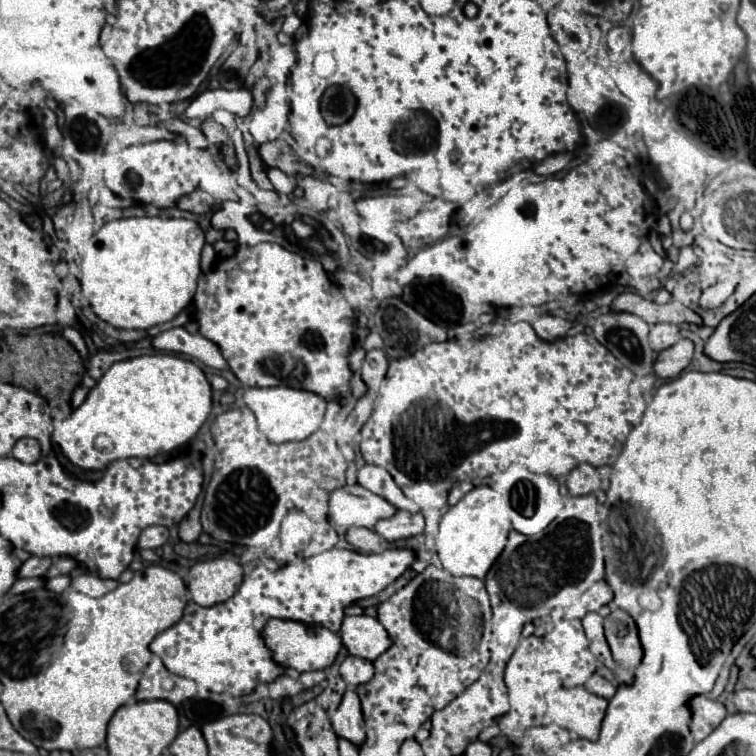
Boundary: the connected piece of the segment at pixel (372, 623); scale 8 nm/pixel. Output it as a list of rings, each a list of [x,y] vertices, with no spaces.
[[[347,616],[341,626],[341,640],[351,656],[359,656],[369,662],[377,660],[387,652],[387,648],[391,648],[387,630],[371,616]]]

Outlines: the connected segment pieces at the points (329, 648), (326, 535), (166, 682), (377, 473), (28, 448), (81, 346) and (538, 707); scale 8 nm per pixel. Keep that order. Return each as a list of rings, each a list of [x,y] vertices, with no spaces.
[[[271,620],[263,630],[263,638],[267,642],[267,648],[273,652],[275,662],[283,668],[295,668],[297,672],[325,670],[335,662],[341,650],[339,634],[321,626],[305,626],[293,620]]]
[[[329,506],[329,522],[327,524],[315,524],[313,520],[309,520],[305,514],[301,512],[289,512],[283,520],[281,520],[281,526],[277,530],[277,536],[273,540],[277,541],[277,546],[280,546],[281,551],[288,548],[288,552],[299,552],[296,555],[296,561],[292,563],[299,564],[311,556],[317,556],[321,552],[327,552],[327,550],[333,550],[333,548],[345,548],[345,550],[355,550],[355,552],[360,552],[356,550],[352,545],[350,545],[346,540],[346,534],[349,531],[349,528],[343,528],[335,522],[335,518],[331,516],[331,506]]]
[[[153,656],[149,666],[143,672],[143,678],[139,682],[137,700],[167,700],[171,704],[181,704],[185,700],[191,700],[197,694],[197,684],[189,678],[175,676],[169,672],[159,656]]]
[[[367,464],[357,472],[357,480],[363,488],[371,490],[377,496],[383,496],[387,502],[397,506],[399,510],[409,510],[415,512],[415,504],[401,492],[401,488],[393,482],[391,474],[385,468]]]
[[[21,438],[13,450],[11,450],[11,456],[17,458],[19,462],[25,462],[25,464],[33,464],[41,458],[41,448],[39,448],[39,442],[33,440],[33,438]]]
[[[64,326],[62,329],[62,336],[66,340],[69,340],[75,348],[77,348],[77,352],[83,356],[83,358],[87,358],[89,356],[89,352],[87,352],[87,346],[85,346],[85,340],[83,340],[83,336],[73,328],[73,326]]]
[[[565,620],[545,636],[523,638],[505,668],[505,684],[509,690],[511,712],[497,720],[503,732],[527,730],[539,726],[545,714],[545,692],[563,686],[581,686],[595,672],[597,660],[587,646],[581,620]]]

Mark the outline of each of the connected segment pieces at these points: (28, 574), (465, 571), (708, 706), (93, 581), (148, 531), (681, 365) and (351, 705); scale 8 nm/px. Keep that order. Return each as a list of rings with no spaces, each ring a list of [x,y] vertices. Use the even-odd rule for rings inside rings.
[[[31,556],[27,562],[23,562],[19,570],[19,578],[35,578],[35,576],[45,576],[49,566],[53,564],[51,558],[41,558],[41,556]]]
[[[489,486],[473,488],[441,518],[435,550],[443,570],[453,576],[471,576],[483,580],[497,556],[503,552],[509,530],[515,528],[521,528],[521,514],[513,510],[511,502],[493,492]]]
[[[695,696],[689,706],[691,706],[691,712],[693,712],[691,730],[693,730],[693,736],[695,736],[695,742],[707,738],[727,716],[727,710],[721,702],[709,700],[705,696]]]
[[[75,574],[73,576],[73,590],[83,592],[83,594],[93,596],[93,598],[99,598],[99,596],[115,590],[117,584],[119,584],[117,580],[99,578],[95,574]]]
[[[149,526],[149,528],[145,528],[141,532],[141,536],[139,536],[139,548],[159,548],[159,546],[163,546],[167,542],[165,534],[169,538],[169,530],[165,526]]]
[[[679,340],[671,348],[659,352],[653,370],[663,380],[675,378],[689,366],[691,358],[693,358],[693,342],[691,340]]]
[[[351,690],[345,692],[339,708],[331,716],[331,726],[339,738],[345,738],[355,746],[363,744],[363,740],[365,740],[363,714],[361,714],[359,696],[355,692],[351,692]]]

